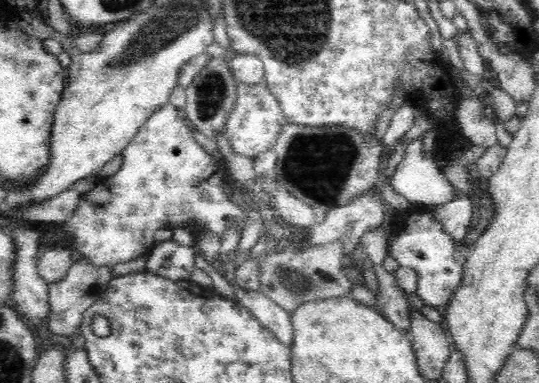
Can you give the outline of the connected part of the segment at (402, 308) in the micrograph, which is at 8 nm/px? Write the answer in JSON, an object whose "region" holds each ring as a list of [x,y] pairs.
{"region":[[[376,268],[378,291],[375,296],[380,313],[398,329],[407,332],[411,328],[411,308],[406,299],[406,292],[396,283],[394,273],[384,268]]]}

